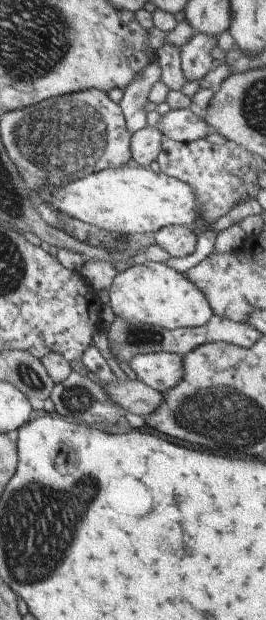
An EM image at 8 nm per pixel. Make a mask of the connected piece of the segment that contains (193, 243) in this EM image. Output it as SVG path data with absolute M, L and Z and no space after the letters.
M169 225L154 233L154 240L171 257L185 258L196 252L200 236L195 228L183 225Z

